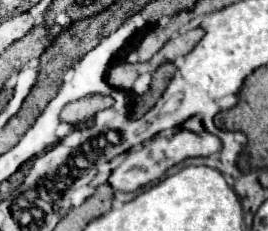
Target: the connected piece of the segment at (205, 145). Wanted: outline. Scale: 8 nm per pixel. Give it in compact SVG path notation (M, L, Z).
M176 130L170 138L162 138L162 136L156 136L154 140L146 142L138 152L130 152L128 158L110 174L108 182L114 190L118 192L136 192L138 188L158 180L160 176L164 176L164 172L168 168L172 168L174 164L186 160L186 158L198 158L198 156L212 156L216 152L220 152L222 144L220 144L220 138L216 138L214 134L210 132L202 132L202 134L194 134L190 130Z

